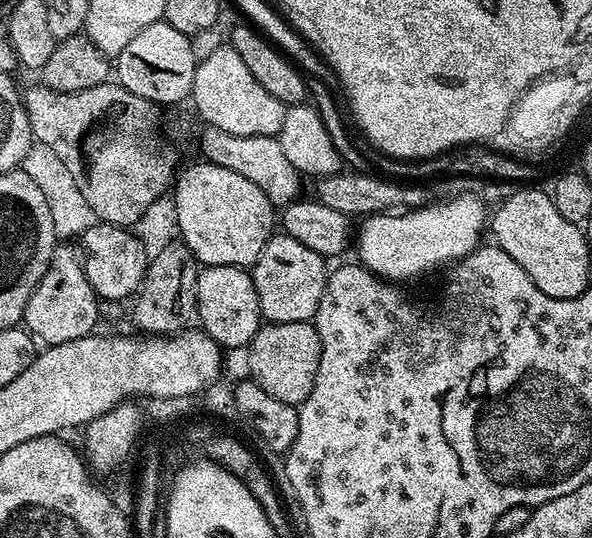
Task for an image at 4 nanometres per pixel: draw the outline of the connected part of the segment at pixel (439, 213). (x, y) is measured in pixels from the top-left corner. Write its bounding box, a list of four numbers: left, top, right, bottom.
[354,195,486,281]

